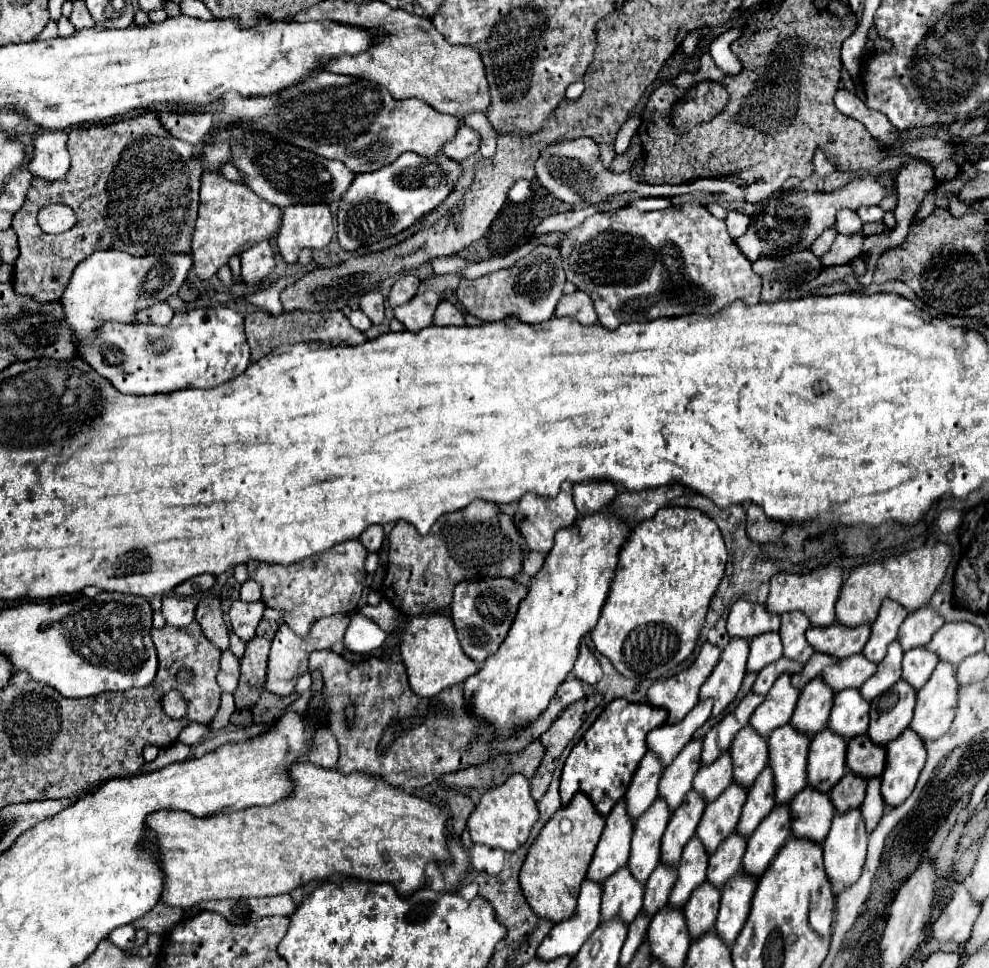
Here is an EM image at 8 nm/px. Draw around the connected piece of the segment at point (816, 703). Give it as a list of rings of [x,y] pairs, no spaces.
[[[821,677],[809,681],[803,687],[795,713],[791,717],[793,727],[811,737],[823,731],[825,721],[829,721],[829,709],[833,707],[833,697],[835,693],[829,689],[829,685],[825,685],[825,681],[821,681]]]

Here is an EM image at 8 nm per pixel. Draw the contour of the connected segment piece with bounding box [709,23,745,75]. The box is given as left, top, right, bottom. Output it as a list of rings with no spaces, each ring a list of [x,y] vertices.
[[[739,23],[739,25],[735,25],[735,27],[731,27],[731,29],[723,31],[719,37],[715,37],[715,39],[713,39],[713,43],[711,43],[711,47],[709,47],[711,57],[715,59],[717,67],[719,67],[723,73],[737,75],[737,71],[741,69],[741,67],[739,67],[739,65],[741,65],[741,61],[731,53],[729,45],[731,45],[735,39],[739,39],[739,37],[741,37],[743,27],[745,27],[745,25],[743,25],[743,23]]]

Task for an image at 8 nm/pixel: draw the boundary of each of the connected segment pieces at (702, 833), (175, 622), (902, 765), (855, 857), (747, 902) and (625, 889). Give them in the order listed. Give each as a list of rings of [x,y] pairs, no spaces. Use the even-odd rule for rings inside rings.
[[[729,785],[721,797],[707,803],[705,813],[697,827],[697,837],[703,841],[705,849],[713,853],[721,841],[735,831],[743,803],[747,799],[747,789],[737,789],[737,785]]]
[[[175,593],[163,597],[163,617],[173,627],[187,627],[195,619],[195,603]]]
[[[911,729],[887,745],[887,765],[881,775],[881,793],[889,807],[901,805],[911,795],[925,759],[925,743]]]
[[[859,807],[849,809],[845,813],[837,813],[833,817],[831,831],[829,831],[827,839],[823,841],[823,855],[825,855],[825,871],[827,871],[827,877],[833,883],[835,891],[839,891],[847,885],[853,885],[859,879],[863,865],[865,865],[865,855],[867,855],[867,837],[869,837],[869,833],[865,829],[865,821],[863,821]]]
[[[737,873],[729,879],[729,883],[723,885],[721,909],[717,915],[715,929],[729,947],[733,945],[743,923],[747,921],[755,887],[757,881],[753,881],[753,877],[745,877],[745,873]]]
[[[629,865],[613,873],[613,877],[609,877],[609,881],[605,881],[603,885],[603,921],[621,917],[625,923],[631,923],[643,905],[643,889],[643,883],[639,883],[629,873]]]

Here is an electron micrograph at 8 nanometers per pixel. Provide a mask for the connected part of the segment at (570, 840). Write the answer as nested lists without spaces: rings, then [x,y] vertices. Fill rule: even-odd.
[[[575,793],[573,801],[569,805],[563,805],[541,829],[539,837],[529,849],[529,855],[519,875],[521,889],[527,897],[527,903],[539,917],[559,923],[575,913],[577,893],[593,859],[593,851],[603,833],[603,827],[605,827],[605,817],[597,813],[589,797],[585,797],[585,793]],[[561,817],[567,817],[573,823],[569,833],[561,833],[559,829]]]

